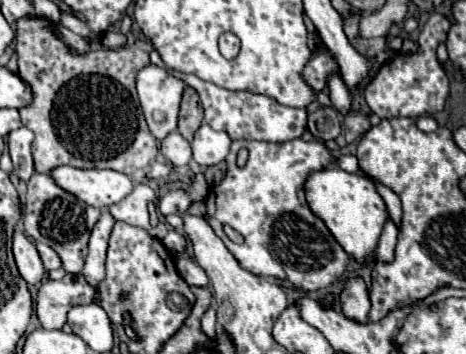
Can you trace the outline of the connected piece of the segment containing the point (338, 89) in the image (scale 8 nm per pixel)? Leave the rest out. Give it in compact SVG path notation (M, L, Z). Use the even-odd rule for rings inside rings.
M332 72L328 76L328 90L330 90L330 100L332 100L334 108L342 116L348 116L348 110L350 110L350 92L348 92L346 84L342 82L342 78L338 76L338 72Z

